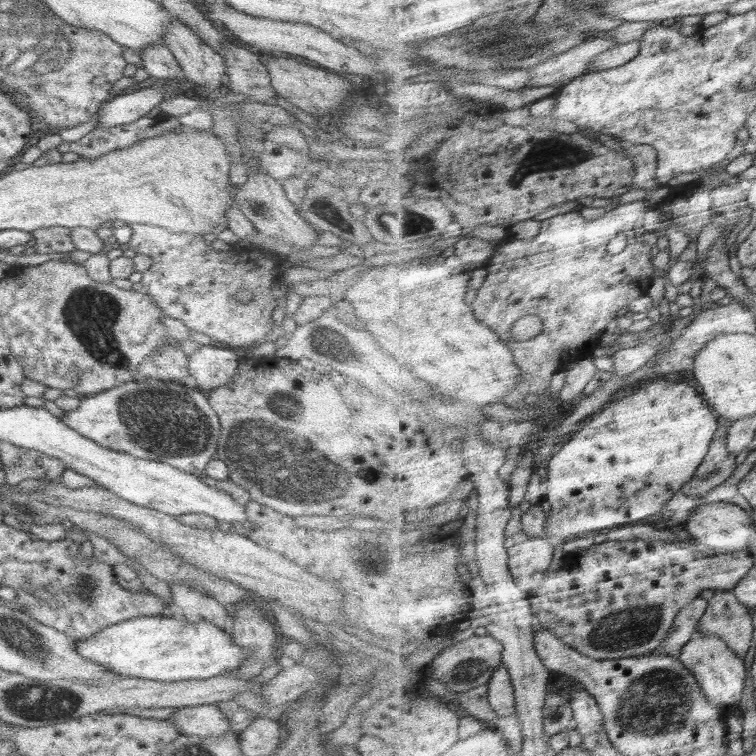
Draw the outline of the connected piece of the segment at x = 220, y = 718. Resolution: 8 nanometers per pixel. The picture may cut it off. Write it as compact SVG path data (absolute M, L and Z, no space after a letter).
M218 705L180 707L175 709L167 721L171 722L179 733L203 739L216 738L232 731L229 720Z

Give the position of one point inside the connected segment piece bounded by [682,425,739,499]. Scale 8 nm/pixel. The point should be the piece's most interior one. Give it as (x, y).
(720, 465)

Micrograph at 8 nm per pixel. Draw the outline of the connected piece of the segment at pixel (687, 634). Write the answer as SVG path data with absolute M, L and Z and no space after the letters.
M700 597L684 608L676 619L665 644L652 654L679 657L682 649L699 634L701 620L707 613L709 604L709 600Z

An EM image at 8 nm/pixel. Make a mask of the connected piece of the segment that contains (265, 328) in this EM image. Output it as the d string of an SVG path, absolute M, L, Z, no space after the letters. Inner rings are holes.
M130 223L128 226L133 232L129 248L152 258L152 265L143 272L142 291L164 314L239 352L260 344L268 336L275 326L270 316L277 307L270 286L280 281L279 273L282 273L278 256L273 257L263 246L254 245L232 245L230 250L218 252L208 246L202 236L174 234L150 224ZM238 290L252 292L250 304L242 304L236 298Z

